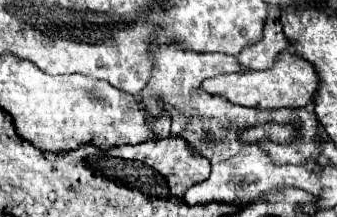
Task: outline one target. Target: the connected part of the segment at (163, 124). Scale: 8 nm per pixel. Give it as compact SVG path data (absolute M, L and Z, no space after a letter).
M145 111L145 119L147 123L151 125L151 129L159 135L159 137L169 137L169 127L171 127L171 117L167 113L159 115L159 117L153 117Z

